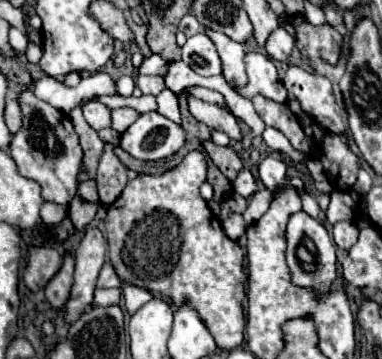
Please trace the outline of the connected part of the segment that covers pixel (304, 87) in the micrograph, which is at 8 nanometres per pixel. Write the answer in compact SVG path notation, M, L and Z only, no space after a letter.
M292 65L286 71L284 87L288 89L290 97L300 101L302 111L310 115L320 127L330 133L346 135L346 125L342 121L340 107L334 99L332 83L328 77Z

